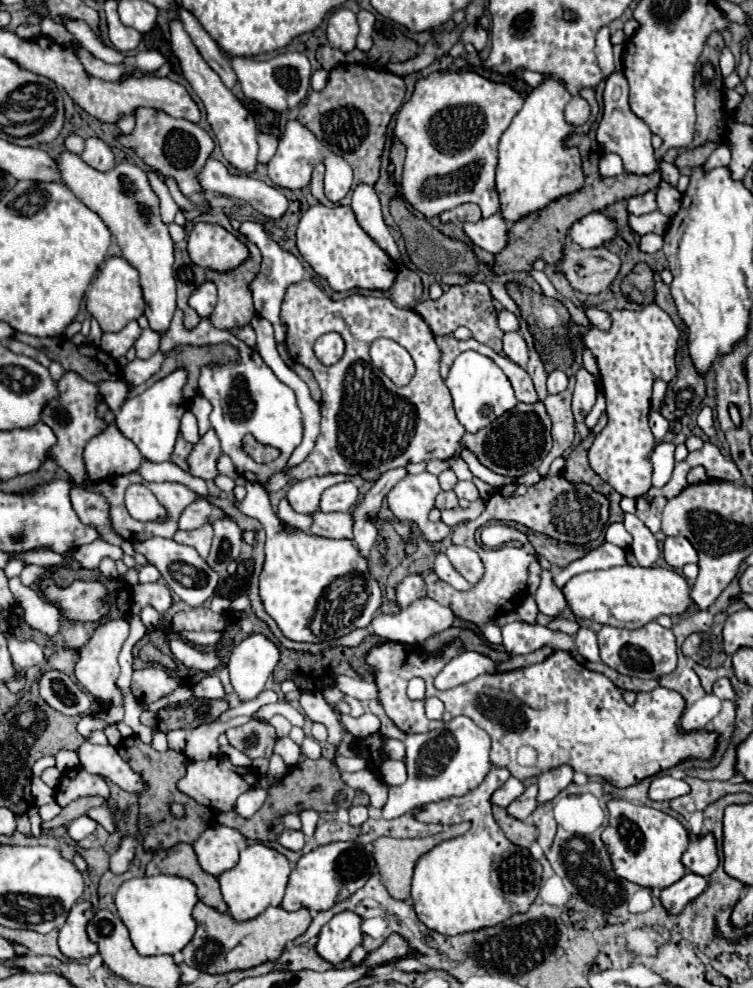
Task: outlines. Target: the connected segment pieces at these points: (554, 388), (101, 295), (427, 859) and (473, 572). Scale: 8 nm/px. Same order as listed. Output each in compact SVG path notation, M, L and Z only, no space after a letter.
M554 370L548 374L548 394L560 394L568 386L568 376L560 370Z
M120 256L108 258L86 292L86 308L100 322L102 332L118 332L130 320L138 320L144 314L144 298L138 270Z
M470 828L466 834L438 844L424 854L412 878L412 902L418 918L440 934L464 934L508 920L514 910L492 886L492 834Z
M452 544L452 546L448 546L446 556L450 558L450 562L456 568L456 572L460 572L470 584L476 584L482 578L484 566L480 562L480 556L474 550L470 550L466 546Z

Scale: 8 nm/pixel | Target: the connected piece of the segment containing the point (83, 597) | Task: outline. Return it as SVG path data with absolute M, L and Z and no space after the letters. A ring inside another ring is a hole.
M44 578L40 582L40 588L46 600L58 604L68 620L98 622L108 614L108 592L100 582L76 580L68 588L58 588L50 578Z

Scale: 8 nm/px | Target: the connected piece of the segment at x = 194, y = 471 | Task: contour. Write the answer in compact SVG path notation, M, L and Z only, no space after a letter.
M208 430L200 442L194 444L190 456L188 456L188 472L192 476L198 476L202 480L212 480L218 476L216 460L222 454L220 440L214 430Z

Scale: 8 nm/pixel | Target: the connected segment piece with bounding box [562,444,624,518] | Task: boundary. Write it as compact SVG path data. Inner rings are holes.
M580 444L578 448L568 458L562 476L568 478L568 482L584 482L584 484L592 486L596 492L607 496L610 499L610 516L613 516L613 518L624 518L624 513L620 508L620 496L616 494L613 488L610 488L609 484L602 482L594 474L594 470L590 468L588 458L586 458L586 446ZM578 448L580 448L580 452L578 452Z

